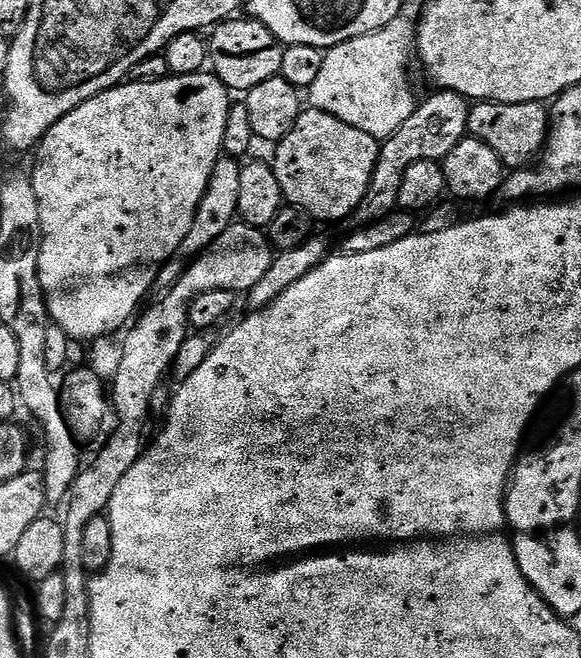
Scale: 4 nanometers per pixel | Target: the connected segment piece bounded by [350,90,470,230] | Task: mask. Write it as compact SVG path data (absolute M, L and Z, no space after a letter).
M443 90L433 91L433 96L428 96L417 103L414 114L406 118L402 130L398 130L389 140L383 141L380 146L380 157L374 166L374 174L368 183L366 198L359 204L350 217L350 224L353 229L374 226L374 222L382 222L389 214L397 211L398 208L398 186L402 186L402 174L414 166L414 162L423 160L434 160L442 162L458 142L462 142L468 135L468 123L470 122L470 102L462 94L457 92L446 92Z

